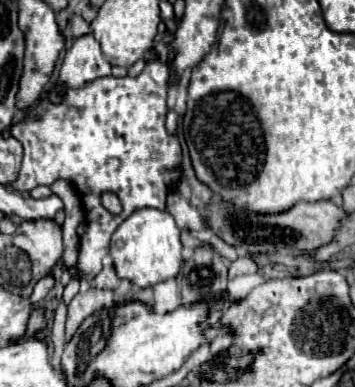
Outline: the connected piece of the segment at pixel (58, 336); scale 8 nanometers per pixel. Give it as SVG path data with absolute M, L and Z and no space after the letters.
M60 301L54 317L54 327L52 327L52 343L54 343L54 353L52 353L52 367L60 369L60 355L64 351L66 339L64 339L64 323L66 323L66 305Z

